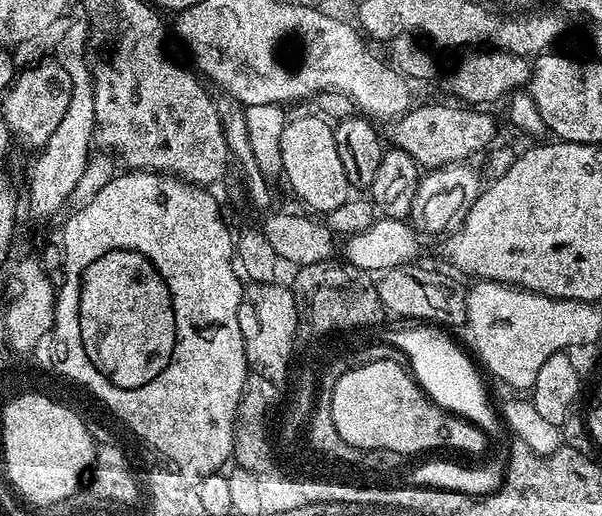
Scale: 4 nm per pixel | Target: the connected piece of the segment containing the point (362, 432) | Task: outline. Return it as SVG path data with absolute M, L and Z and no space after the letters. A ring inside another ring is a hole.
M395 358L376 360L375 366L348 375L339 387L335 387L336 404L332 406L334 429L342 433L342 441L361 447L363 451L380 449L384 453L397 451L400 455L416 455L419 451L436 453L439 452L436 451L439 447L449 447L452 451L465 451L468 455L478 454L490 441L483 429L432 402L410 374L409 368L403 362L402 364L398 362Z

